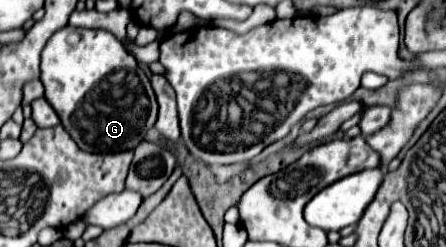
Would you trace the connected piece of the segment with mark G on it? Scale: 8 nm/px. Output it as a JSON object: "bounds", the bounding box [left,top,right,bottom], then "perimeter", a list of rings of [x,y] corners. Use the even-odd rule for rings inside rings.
{"bounds":[42,25,156,153],"perimeter":[[[72,25],[62,27],[62,31],[54,33],[42,51],[42,85],[44,99],[54,107],[60,117],[60,123],[76,141],[82,151],[88,153],[116,153],[134,149],[140,141],[144,141],[146,131],[156,123],[156,97],[150,85],[148,75],[140,69],[138,61],[122,47],[122,43],[104,29],[78,29]]]}

